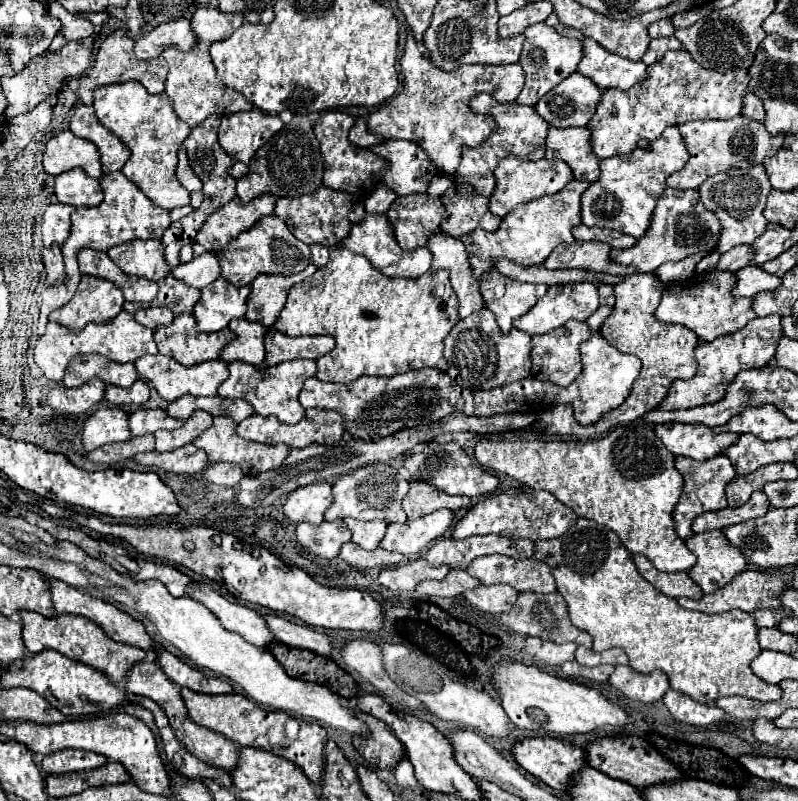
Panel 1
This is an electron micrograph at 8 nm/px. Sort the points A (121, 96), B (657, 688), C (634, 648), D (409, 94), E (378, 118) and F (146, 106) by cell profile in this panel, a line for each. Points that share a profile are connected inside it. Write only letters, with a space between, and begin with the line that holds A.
A F
B
C
D E

